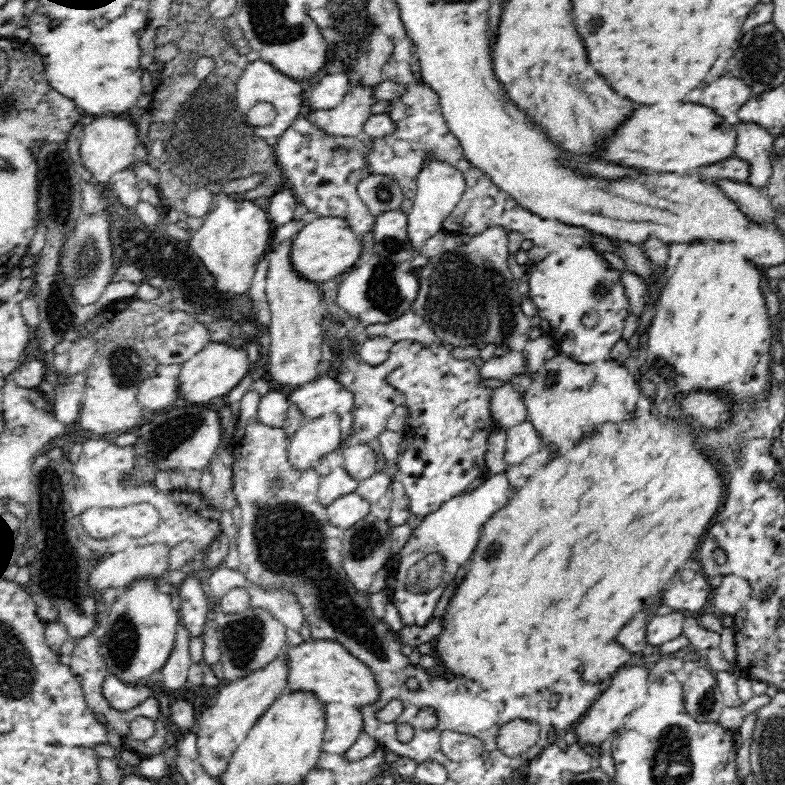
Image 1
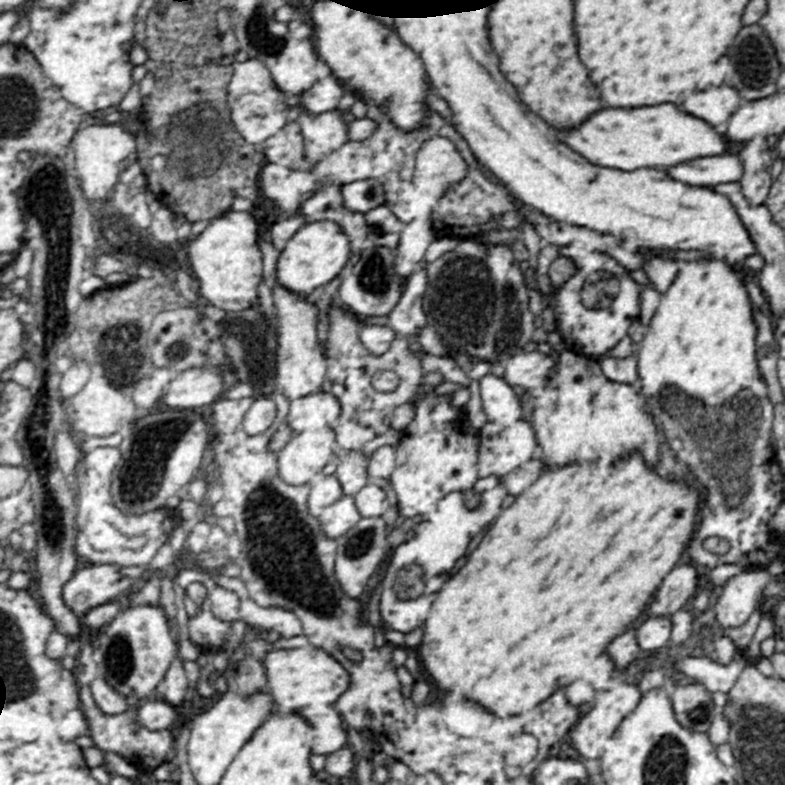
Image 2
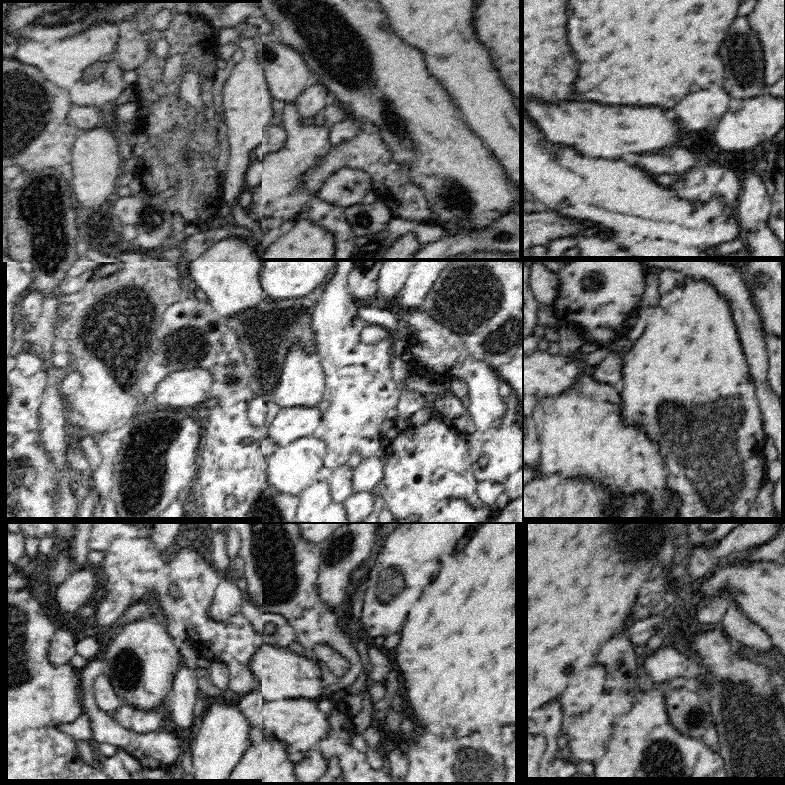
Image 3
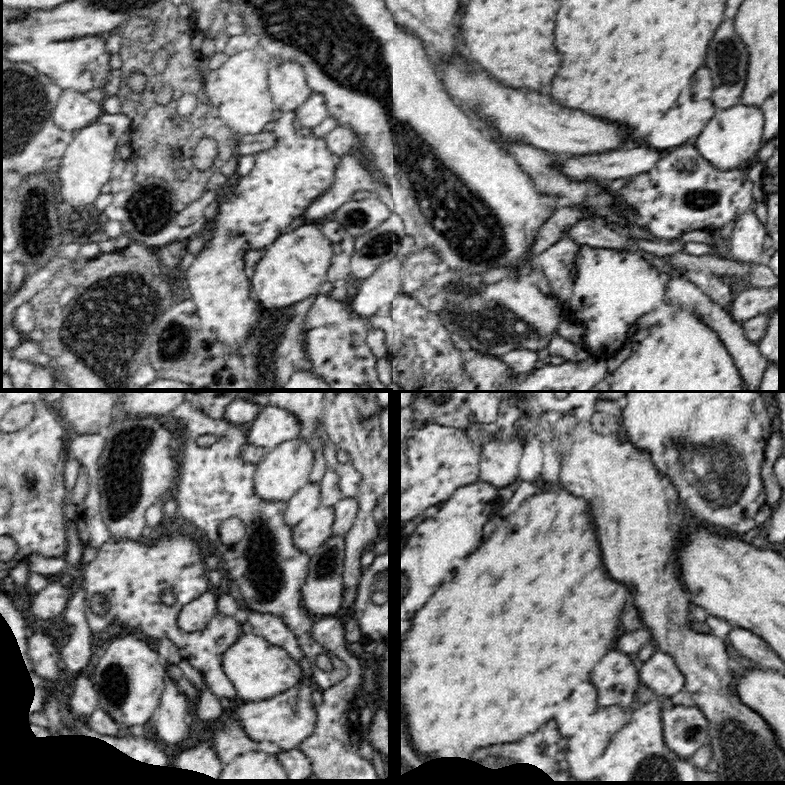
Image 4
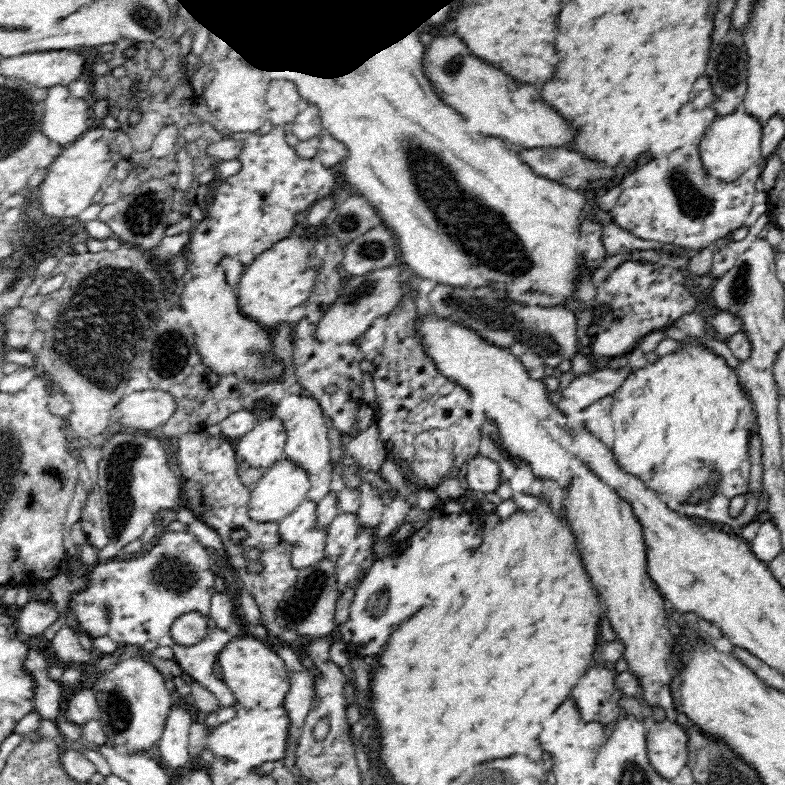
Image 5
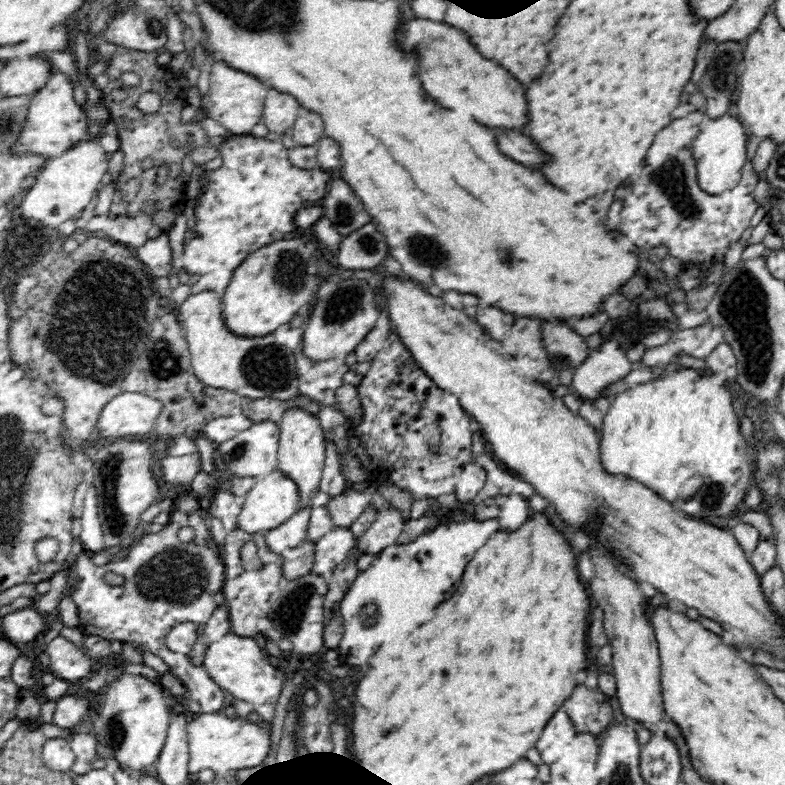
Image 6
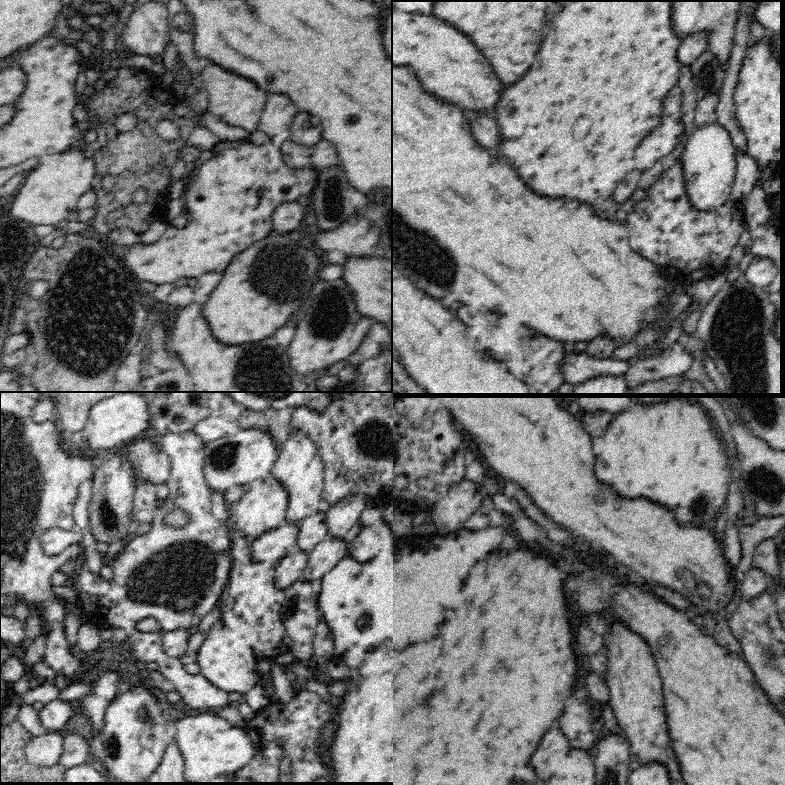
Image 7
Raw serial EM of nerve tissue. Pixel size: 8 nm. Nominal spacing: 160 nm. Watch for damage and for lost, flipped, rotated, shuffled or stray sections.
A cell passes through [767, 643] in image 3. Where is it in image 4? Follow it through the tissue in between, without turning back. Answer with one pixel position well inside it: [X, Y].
[750, 645]

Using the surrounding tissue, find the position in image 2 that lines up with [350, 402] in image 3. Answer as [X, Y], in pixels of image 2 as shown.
[352, 403]

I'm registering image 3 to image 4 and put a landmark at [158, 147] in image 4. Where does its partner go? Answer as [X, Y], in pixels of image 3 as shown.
[158, 155]

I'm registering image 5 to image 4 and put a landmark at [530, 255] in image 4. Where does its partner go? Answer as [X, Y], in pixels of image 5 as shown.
[538, 258]

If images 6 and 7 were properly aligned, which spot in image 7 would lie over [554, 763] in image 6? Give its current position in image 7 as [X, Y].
[554, 768]

